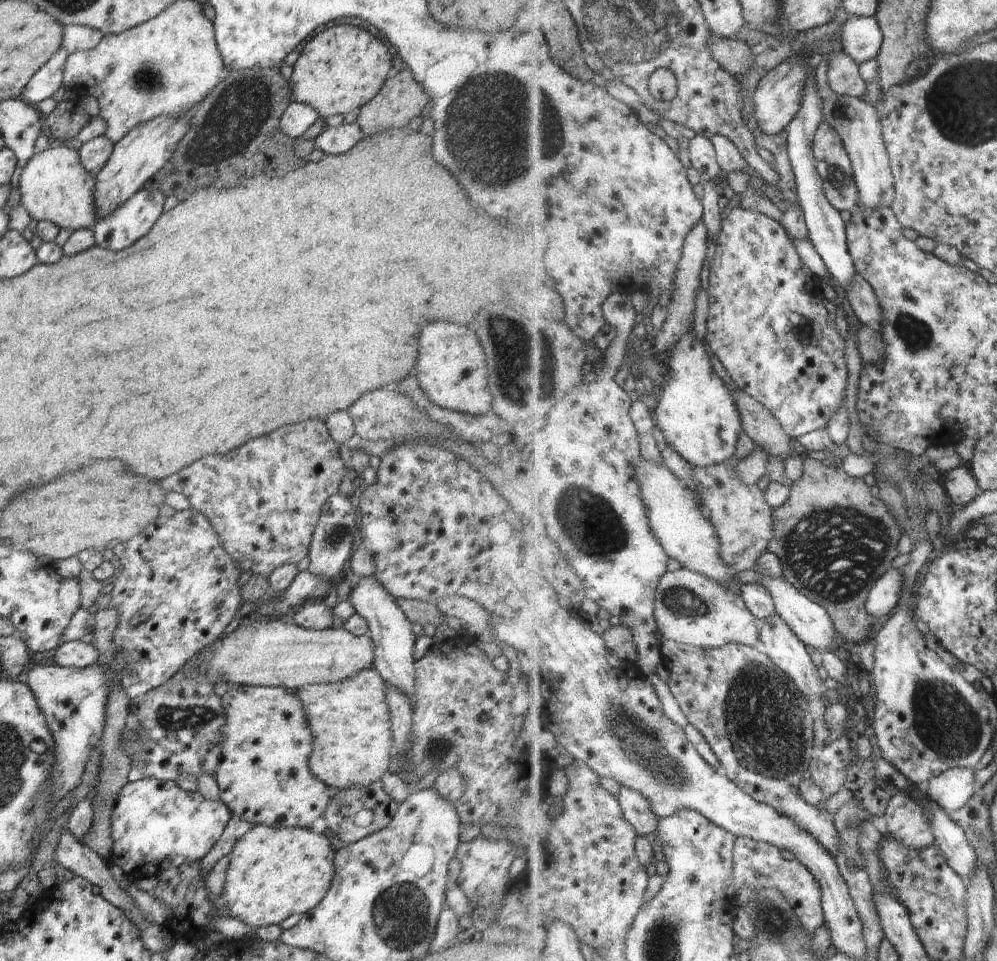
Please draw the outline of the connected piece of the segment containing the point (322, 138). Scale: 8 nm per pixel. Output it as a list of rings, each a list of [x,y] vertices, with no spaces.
[[[357,123],[327,127],[315,138],[315,148],[323,150],[328,155],[339,155],[348,152],[365,137]]]

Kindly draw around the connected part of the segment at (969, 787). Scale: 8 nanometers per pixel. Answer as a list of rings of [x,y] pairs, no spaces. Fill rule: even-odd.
[[[951,768],[926,782],[923,789],[932,802],[938,803],[947,812],[960,810],[981,787],[978,769]]]

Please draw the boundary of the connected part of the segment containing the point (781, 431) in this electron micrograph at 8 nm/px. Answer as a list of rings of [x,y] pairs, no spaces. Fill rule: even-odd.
[[[733,390],[737,400],[745,431],[766,449],[770,455],[784,460],[794,456],[794,439],[778,420],[770,408],[762,404],[755,396],[740,390]]]

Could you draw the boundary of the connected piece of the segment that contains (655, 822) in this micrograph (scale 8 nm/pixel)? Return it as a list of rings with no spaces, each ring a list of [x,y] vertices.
[[[623,785],[618,797],[625,816],[637,828],[639,834],[651,836],[658,832],[662,818],[655,813],[652,803],[641,790]]]

